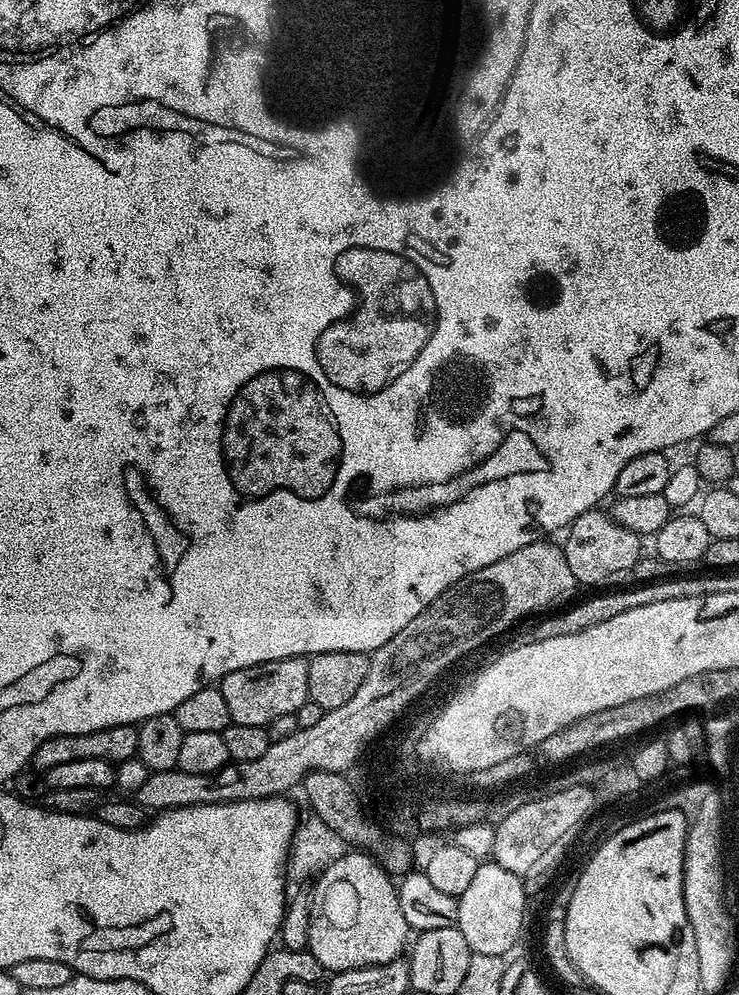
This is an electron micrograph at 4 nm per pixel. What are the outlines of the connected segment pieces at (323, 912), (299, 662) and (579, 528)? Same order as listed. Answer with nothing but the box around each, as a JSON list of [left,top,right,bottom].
[[307,850,410,974],[218,656,310,726],[562,507,641,585]]

